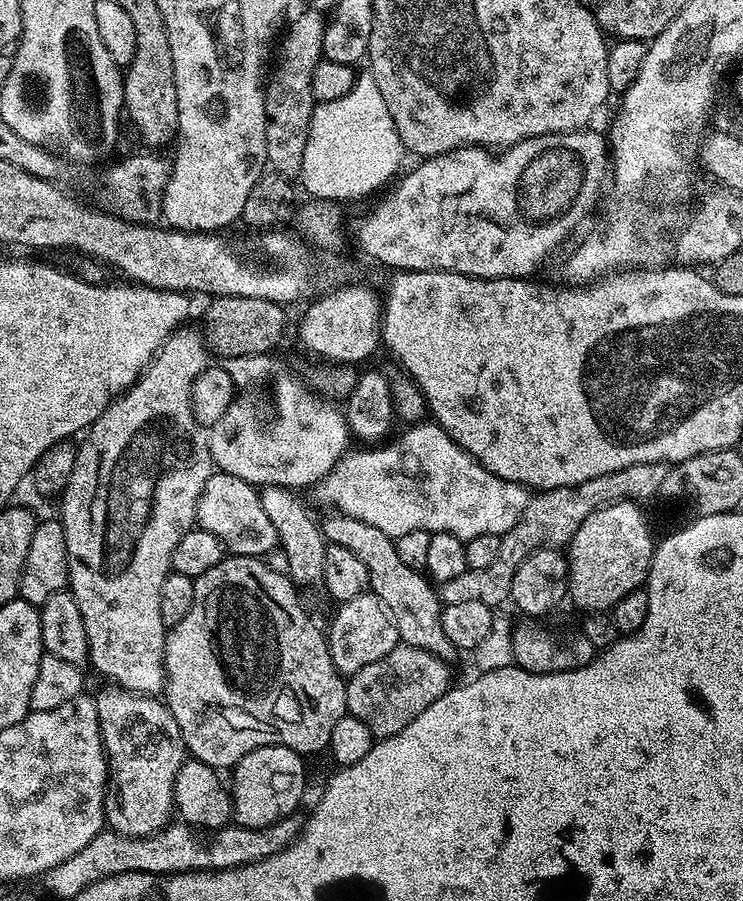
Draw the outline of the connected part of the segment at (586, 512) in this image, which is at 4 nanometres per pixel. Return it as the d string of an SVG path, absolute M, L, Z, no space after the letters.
M638 462L638 466L626 466L622 470L614 470L610 474L602 474L602 478L590 478L590 482L582 482L578 486L551 488L548 492L537 491L529 499L522 518L514 522L514 526L500 537L501 549L498 556L485 569L468 567L458 578L450 578L450 582L439 585L438 595L444 604L458 606L461 602L482 602L493 610L499 604L507 605L512 594L514 570L526 562L530 554L539 548L559 549L566 546L574 538L578 526L594 514L594 510L602 510L602 506L616 504L619 500L635 500L645 502L659 493L662 482L666 482L669 465L662 462Z

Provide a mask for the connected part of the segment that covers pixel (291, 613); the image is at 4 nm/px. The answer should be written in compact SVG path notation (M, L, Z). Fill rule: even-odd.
M225 555L214 570L206 570L206 574L195 577L194 606L190 606L190 614L178 622L164 638L164 687L162 699L168 705L170 714L174 714L174 722L178 722L180 740L184 743L187 755L200 760L206 766L217 770L231 770L250 750L258 750L262 746L277 744L301 754L308 752L324 752L330 742L330 730L334 730L338 718L348 715L345 677L334 666L330 658L328 641L322 628L308 617L304 604L300 601L297 585L288 579L283 571L275 572L263 559L254 556Z

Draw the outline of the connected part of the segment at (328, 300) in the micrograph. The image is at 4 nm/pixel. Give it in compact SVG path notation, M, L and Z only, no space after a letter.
M356 283L325 291L305 307L309 308L300 320L300 344L310 355L320 359L317 361L332 366L360 366L363 360L375 354L376 347L381 347L381 293Z

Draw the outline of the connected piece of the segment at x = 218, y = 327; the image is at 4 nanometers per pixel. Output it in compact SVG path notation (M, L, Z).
M217 296L211 301L204 316L202 331L211 351L220 358L229 360L239 356L254 354L269 355L272 347L284 336L285 305L266 302L266 298L238 298L237 296Z

